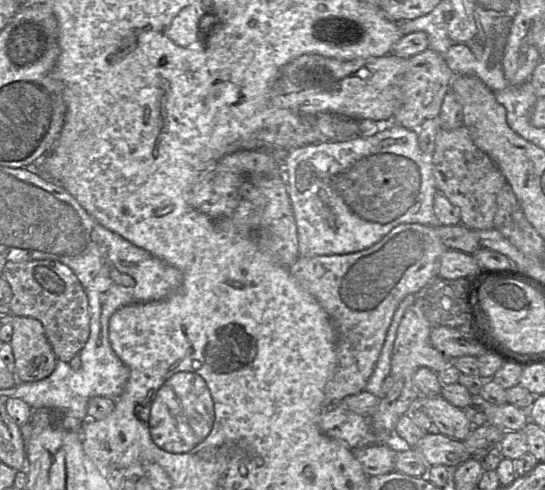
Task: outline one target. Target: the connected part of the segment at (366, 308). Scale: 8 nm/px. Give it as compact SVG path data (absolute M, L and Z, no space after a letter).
M405 223L365 250L299 257L288 267L327 313L335 330L337 363L324 388L327 406L365 390L396 308L407 295L418 293L438 277L440 259L447 250L433 226Z

